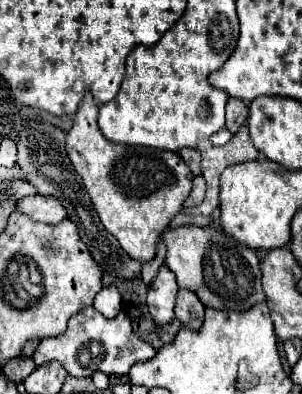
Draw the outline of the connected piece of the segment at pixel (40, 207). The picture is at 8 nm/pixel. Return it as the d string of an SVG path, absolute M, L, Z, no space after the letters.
M30 195L20 199L20 203L16 205L22 213L26 213L28 217L40 221L40 223L48 223L48 225L58 225L60 221L68 219L68 211L64 209L62 201L56 197L44 197L44 195Z

